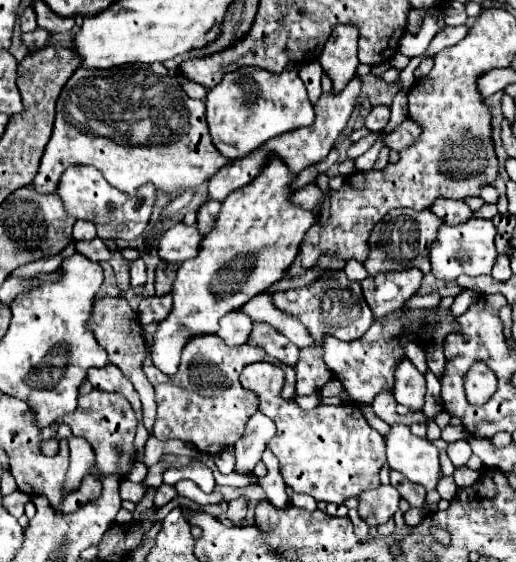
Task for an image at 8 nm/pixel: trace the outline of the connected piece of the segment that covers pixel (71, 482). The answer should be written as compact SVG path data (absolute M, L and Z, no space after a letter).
M70 438L70 468L66 474L66 484L62 488L62 494L70 494L74 492L74 488L78 488L78 484L82 484L82 476L88 476L90 472L94 472L94 476L98 476L96 472L96 464L94 464L94 450L90 448L90 444L82 438Z

